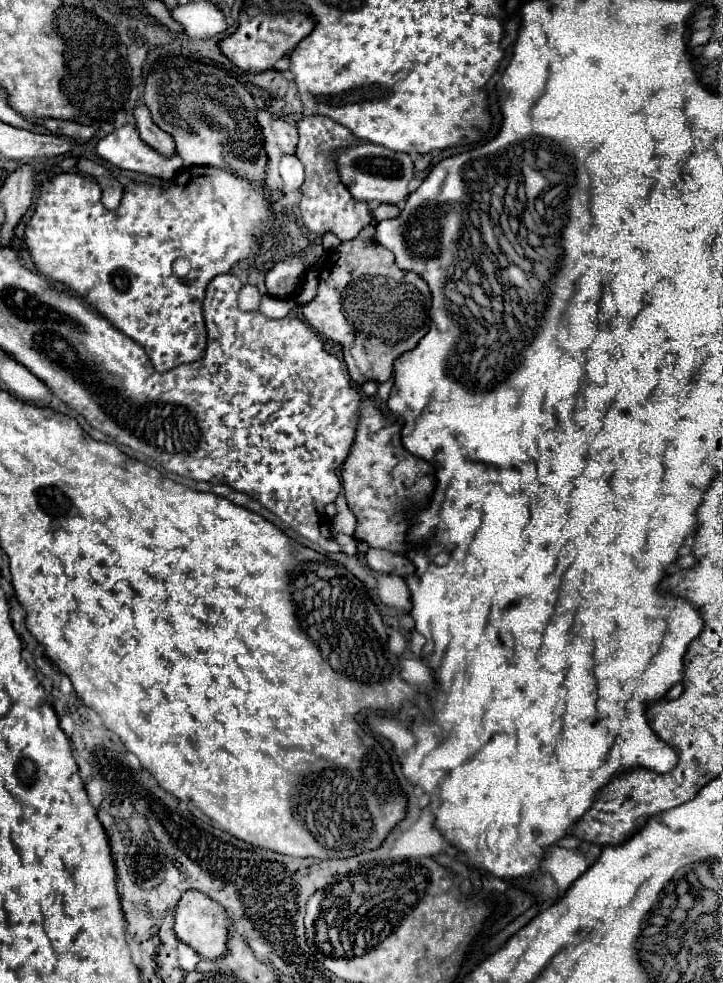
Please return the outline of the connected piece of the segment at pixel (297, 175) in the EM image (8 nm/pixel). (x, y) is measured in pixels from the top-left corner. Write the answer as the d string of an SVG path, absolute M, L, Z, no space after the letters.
M281 156L281 162L279 162L279 174L281 174L281 180L283 180L283 188L285 192L297 192L305 180L305 174L303 174L303 164L295 158L295 156Z

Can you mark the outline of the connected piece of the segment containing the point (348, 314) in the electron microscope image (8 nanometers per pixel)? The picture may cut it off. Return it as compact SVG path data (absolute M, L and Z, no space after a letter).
M369 224L359 232L357 238L343 242L329 254L327 264L319 272L317 294L311 302L303 306L303 316L311 328L343 346L345 364L355 384L365 382L379 384L391 378L393 360L403 352L415 348L415 344L427 334L431 324L429 308L431 308L431 292L423 282L423 278L417 276L415 272L405 272L397 268L393 254L375 240L375 224Z

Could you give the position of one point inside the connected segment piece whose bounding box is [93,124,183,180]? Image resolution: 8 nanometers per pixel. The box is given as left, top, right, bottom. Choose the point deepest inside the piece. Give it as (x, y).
(123, 148)

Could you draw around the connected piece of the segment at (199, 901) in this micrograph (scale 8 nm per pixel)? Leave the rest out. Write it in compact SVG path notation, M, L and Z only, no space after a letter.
M191 890L185 892L177 904L175 910L175 934L181 942L191 946L203 960L219 960L227 954L227 940L229 940L229 928L231 928L231 918L225 914L225 910L211 900L209 896Z

